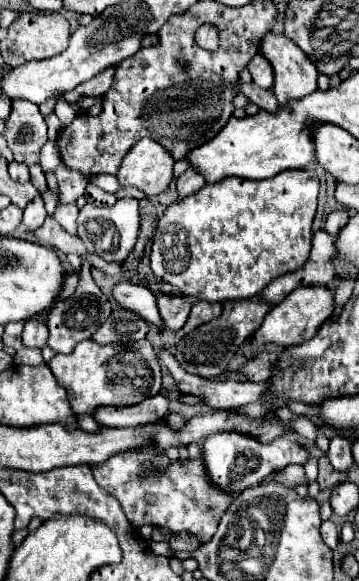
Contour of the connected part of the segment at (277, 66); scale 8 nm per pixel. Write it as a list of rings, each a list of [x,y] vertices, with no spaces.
[[[268,32],[260,40],[260,54],[272,64],[274,86],[272,92],[280,106],[292,98],[302,98],[312,94],[318,78],[316,66],[310,58],[284,34]]]

